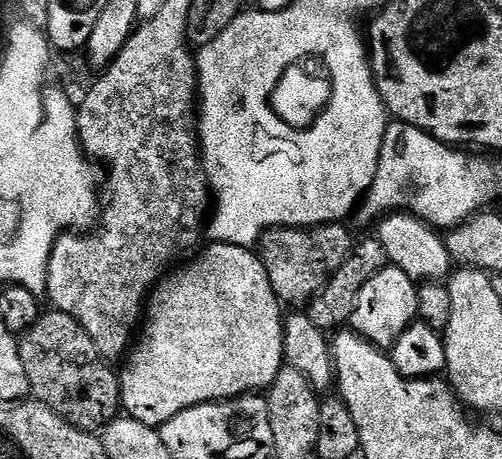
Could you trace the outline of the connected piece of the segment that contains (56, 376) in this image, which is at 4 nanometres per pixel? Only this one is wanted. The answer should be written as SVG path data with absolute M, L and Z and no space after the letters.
M50 309L50 312L39 314L38 319L33 323L28 330L18 340L18 348L20 349L20 361L24 361L24 373L28 373L28 381L30 382L30 390L33 398L39 403L48 405L48 409L52 409L65 421L65 423L71 423L72 426L78 427L82 431L88 431L91 433L101 432L113 419L119 418L120 408L122 405L122 384L120 382L120 375L117 370L113 371L111 364L107 362L103 356L99 355L96 345L88 337L88 333L85 329L78 324L68 313L59 311L57 309Z

